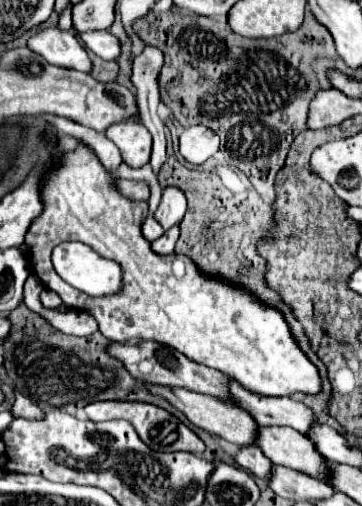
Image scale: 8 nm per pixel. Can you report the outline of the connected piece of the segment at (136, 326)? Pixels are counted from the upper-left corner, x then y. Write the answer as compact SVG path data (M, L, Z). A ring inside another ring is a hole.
M81 147L79 151L65 155L65 159L61 159L61 165L55 169L55 175L47 179L47 183L43 185L43 203L47 203L47 207L43 209L43 215L39 215L39 219L35 219L35 223L29 227L25 239L25 243L31 247L29 261L33 273L43 281L43 285L59 293L59 297L69 309L91 313L99 325L99 331L111 341L127 343L131 339L145 339L145 341L153 339L157 343L175 347L191 361L223 371L227 377L235 379L241 387L257 395L265 395L265 397L285 397L295 393L319 395L321 393L319 369L301 351L283 313L277 307L265 305L247 287L239 287L237 283L229 283L219 275L209 275L199 271L199 265L187 255L155 253L149 241L141 233L143 219L147 217L147 203L121 197L111 181L113 177L107 175L97 155L91 149ZM63 241L81 241L99 255L121 263L125 271L123 291L119 295L91 299L89 295L83 295L81 291L75 291L71 285L67 285L51 265L51 251L55 245Z

